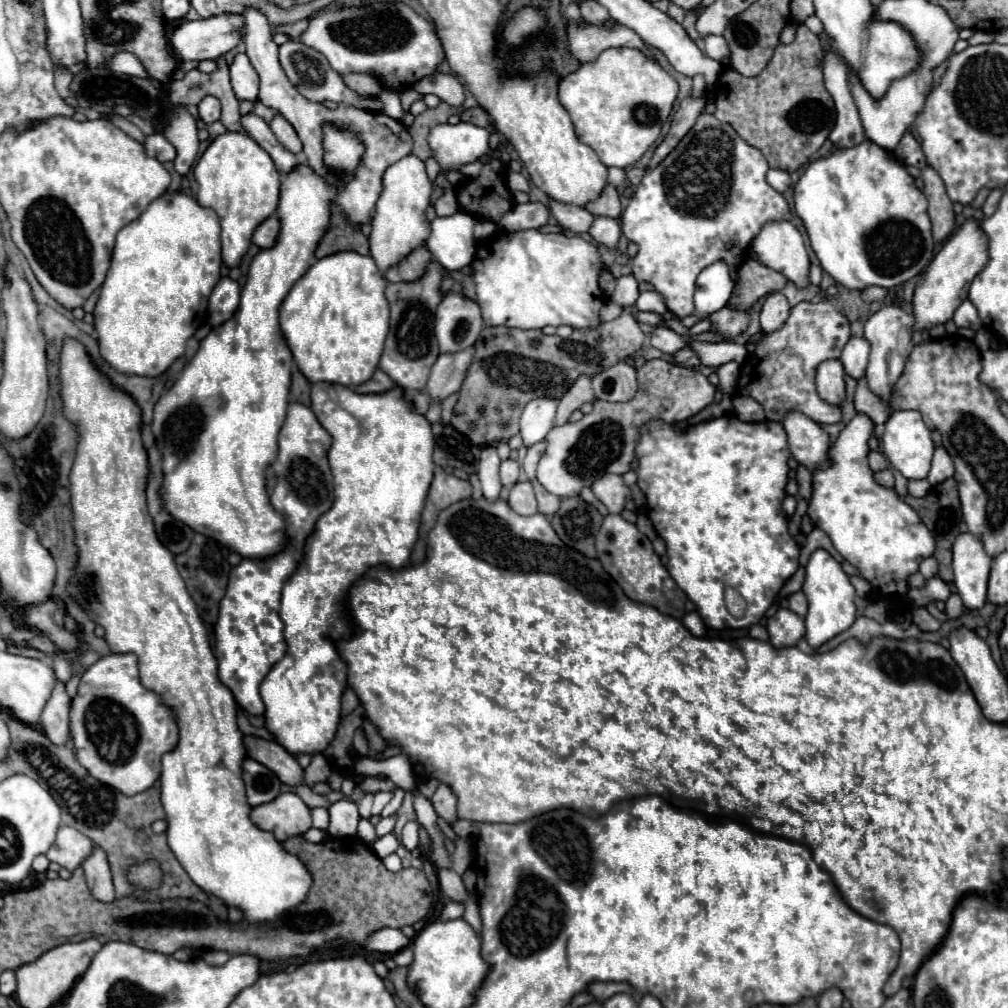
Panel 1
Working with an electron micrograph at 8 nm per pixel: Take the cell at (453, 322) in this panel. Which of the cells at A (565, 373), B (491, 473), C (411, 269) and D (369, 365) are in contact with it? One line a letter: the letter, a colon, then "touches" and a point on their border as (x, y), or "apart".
A: touches (478, 336)
B: apart
C: apart
D: apart

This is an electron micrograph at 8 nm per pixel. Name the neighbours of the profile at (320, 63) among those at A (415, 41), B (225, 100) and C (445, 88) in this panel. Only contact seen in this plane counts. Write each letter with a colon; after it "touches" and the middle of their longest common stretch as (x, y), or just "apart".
A: touches (323, 56)
B: apart
C: apart

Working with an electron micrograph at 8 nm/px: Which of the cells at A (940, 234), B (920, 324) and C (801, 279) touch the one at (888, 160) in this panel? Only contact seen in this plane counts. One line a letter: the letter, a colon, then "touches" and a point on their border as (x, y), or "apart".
A: touches (929, 218)
B: touches (928, 264)
C: touches (807, 242)

